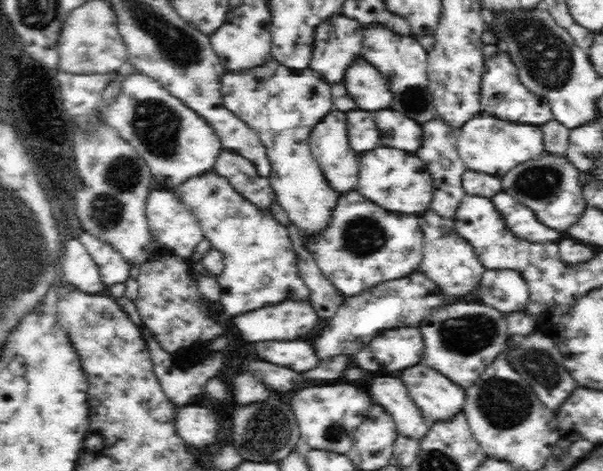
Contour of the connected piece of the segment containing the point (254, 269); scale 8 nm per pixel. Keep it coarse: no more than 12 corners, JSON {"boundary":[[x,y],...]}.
{"boundary":[[216,171],[172,191],[230,316],[308,299],[289,231]]}

